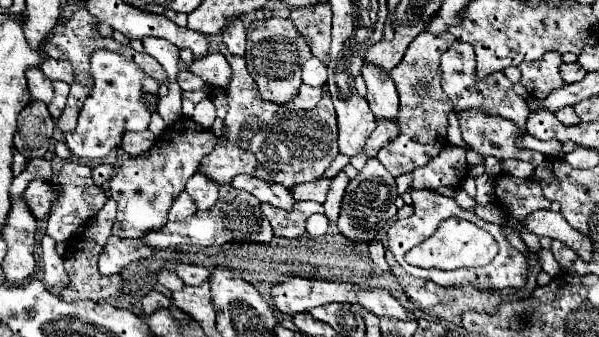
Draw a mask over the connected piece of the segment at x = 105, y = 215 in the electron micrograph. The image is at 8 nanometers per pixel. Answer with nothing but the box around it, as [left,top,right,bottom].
[51,198,123,302]

